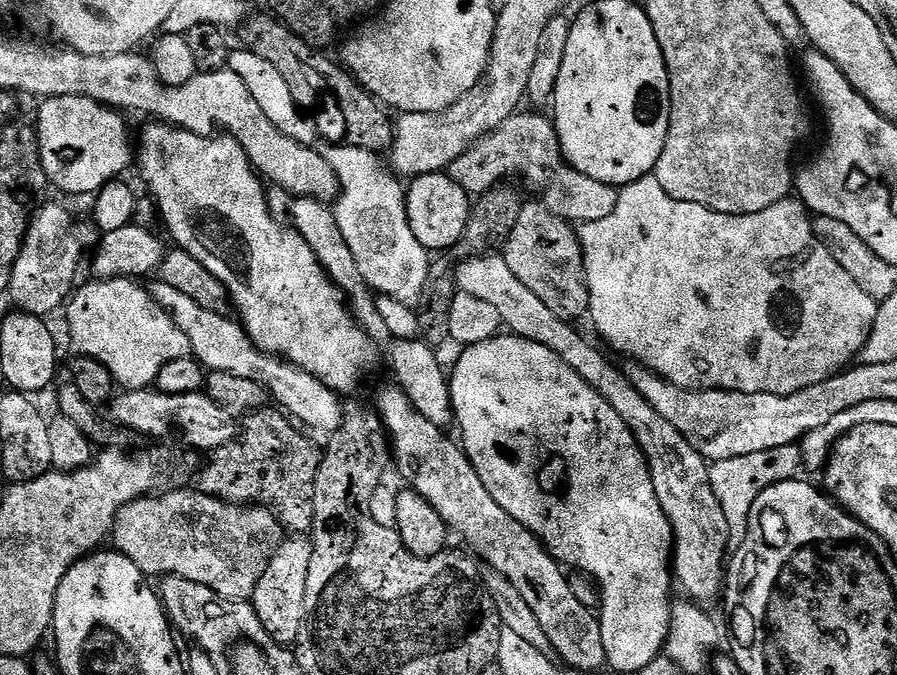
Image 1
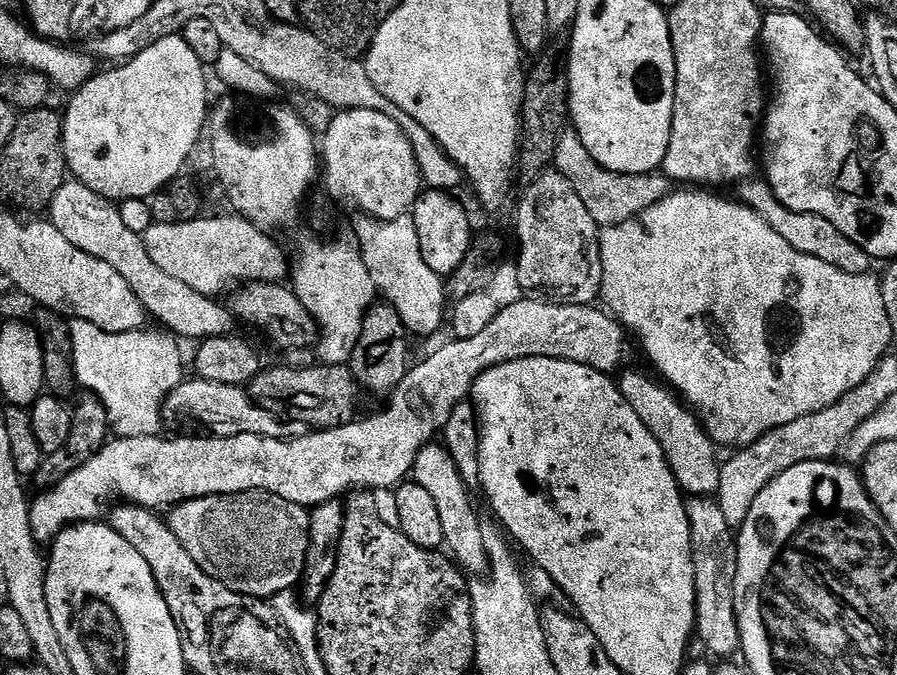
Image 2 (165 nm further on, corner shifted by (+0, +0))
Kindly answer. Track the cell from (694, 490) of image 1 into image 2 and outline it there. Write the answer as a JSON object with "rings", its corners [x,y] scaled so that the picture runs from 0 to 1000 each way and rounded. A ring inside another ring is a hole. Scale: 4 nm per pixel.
{"rings":[[[771,738],[766,742],[767,772],[771,787],[771,831],[776,852],[776,927],[775,941],[780,942],[785,960],[795,966],[800,975],[816,975],[825,966],[825,935],[821,920],[818,898],[818,856],[821,855],[821,801],[809,766],[802,754],[799,742],[794,738]]]}

